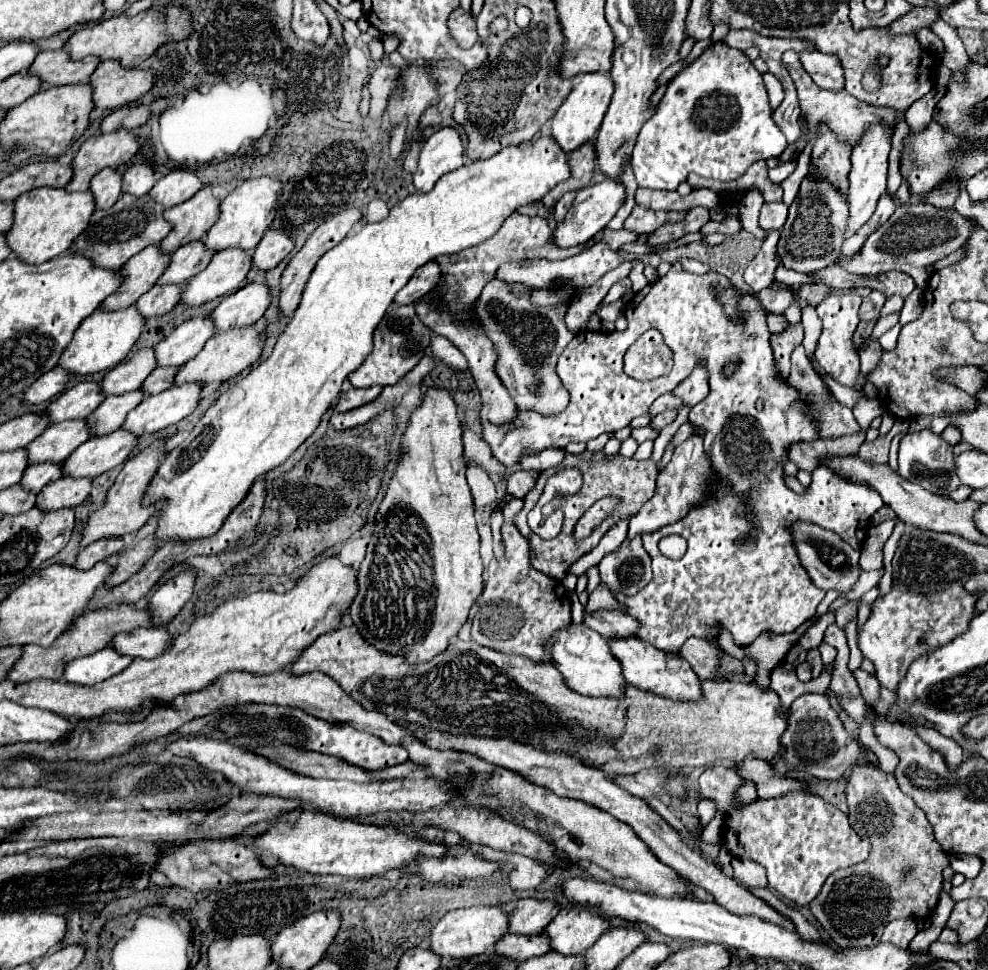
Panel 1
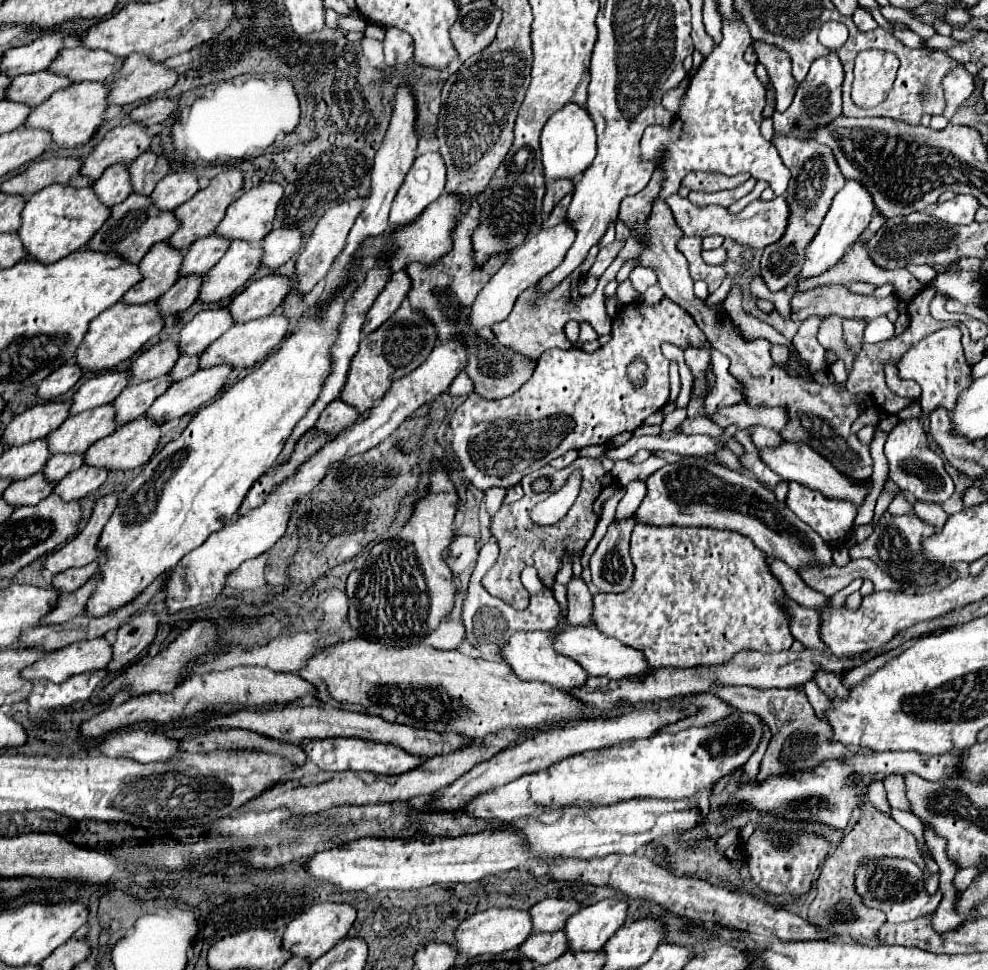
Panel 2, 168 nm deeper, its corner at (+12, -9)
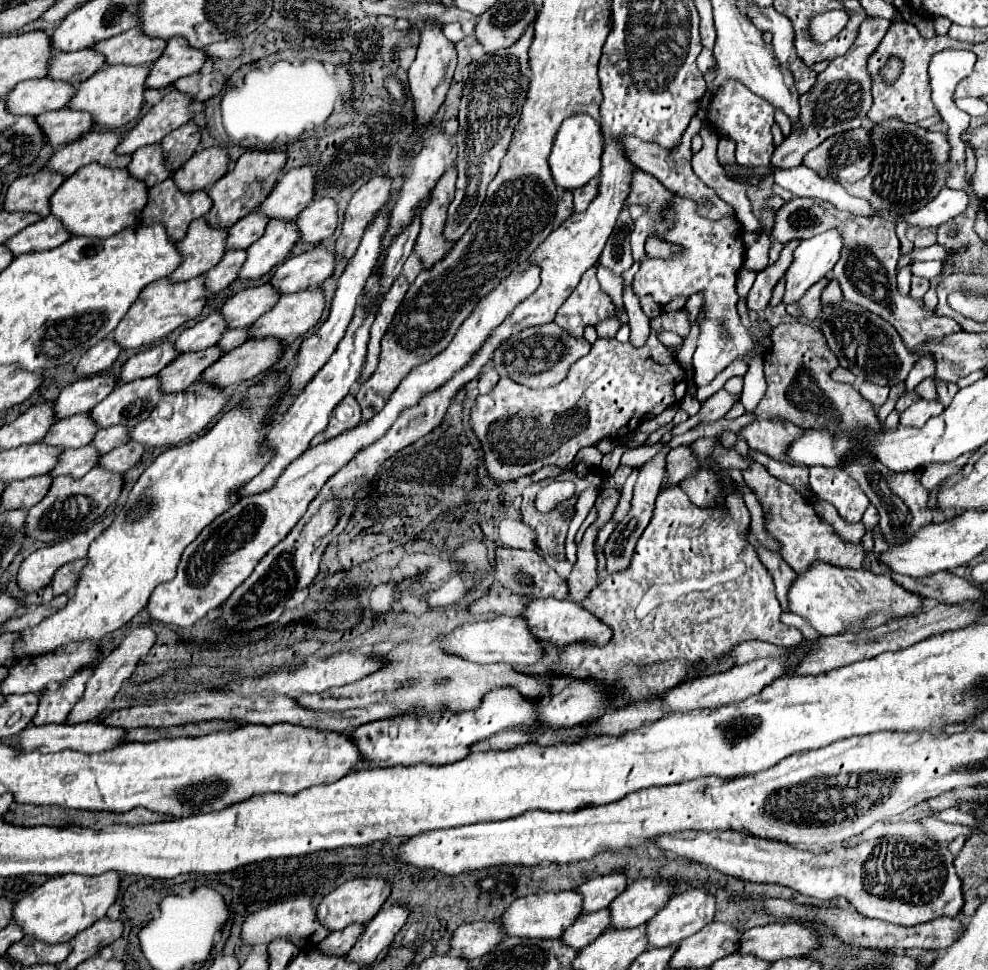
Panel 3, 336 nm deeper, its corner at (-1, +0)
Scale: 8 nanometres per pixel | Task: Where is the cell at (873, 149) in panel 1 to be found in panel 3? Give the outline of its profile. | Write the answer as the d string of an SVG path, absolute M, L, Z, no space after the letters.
M836 227L804 239L794 251L794 261L786 271L784 303L798 301L810 285L826 277L840 259L842 249L844 237Z

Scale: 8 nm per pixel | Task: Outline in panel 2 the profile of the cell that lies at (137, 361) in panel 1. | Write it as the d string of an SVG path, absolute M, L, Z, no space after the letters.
M165 340L153 344L149 350L145 350L141 356L137 356L129 368L131 378L141 380L151 380L159 378L163 374L169 374L177 358L181 356L177 340Z

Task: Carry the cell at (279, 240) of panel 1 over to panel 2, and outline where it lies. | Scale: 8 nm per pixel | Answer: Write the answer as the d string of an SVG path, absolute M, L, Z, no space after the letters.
M277 228L271 230L265 238L261 248L265 250L263 254L263 266L277 270L283 266L291 256L295 256L303 246L303 236L295 228Z

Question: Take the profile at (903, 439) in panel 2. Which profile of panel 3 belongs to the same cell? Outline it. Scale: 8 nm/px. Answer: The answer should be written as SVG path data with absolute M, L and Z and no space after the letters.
M916 401L912 403L902 415L900 415L900 425L904 427L922 427L930 417L936 417L938 413L944 411L944 405L940 401Z

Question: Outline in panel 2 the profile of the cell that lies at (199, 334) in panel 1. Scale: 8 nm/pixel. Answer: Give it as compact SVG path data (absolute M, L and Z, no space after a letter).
M229 308L199 312L181 330L181 354L187 354L187 356L203 354L207 346L215 342L221 334L225 334L233 324L235 322L229 314Z

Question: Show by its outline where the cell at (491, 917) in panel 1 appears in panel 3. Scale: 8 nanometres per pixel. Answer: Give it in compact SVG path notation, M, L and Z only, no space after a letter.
M576 889L568 891L556 891L556 893L546 893L546 891L536 891L526 897L520 897L512 901L510 907L500 915L498 925L504 933L504 937L530 937L530 939L558 939L562 931L574 923L574 919L580 915L580 897Z

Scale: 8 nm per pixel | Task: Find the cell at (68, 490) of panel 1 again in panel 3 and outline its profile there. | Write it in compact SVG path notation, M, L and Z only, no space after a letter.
M126 443L126 445L120 445L118 449L102 455L96 463L96 467L100 469L106 469L106 471L112 471L112 473L124 473L128 469L132 469L140 455L144 453L144 445L138 445L138 443Z

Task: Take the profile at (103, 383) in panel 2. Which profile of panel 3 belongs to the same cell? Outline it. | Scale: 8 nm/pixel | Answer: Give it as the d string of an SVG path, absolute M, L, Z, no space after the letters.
M172 341L156 345L156 347L146 349L146 351L140 351L122 365L122 371L118 375L118 385L120 383L130 383L134 379L152 377L158 371L162 371L166 367L166 363L174 361L176 357L178 357L178 351L174 349Z

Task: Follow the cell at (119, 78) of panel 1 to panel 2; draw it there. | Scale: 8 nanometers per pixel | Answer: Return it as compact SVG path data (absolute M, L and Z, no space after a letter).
M129 54L119 72L115 72L107 84L113 86L107 96L109 104L133 104L141 100L149 100L159 92L169 90L177 82L179 74L165 64L155 64L145 54Z

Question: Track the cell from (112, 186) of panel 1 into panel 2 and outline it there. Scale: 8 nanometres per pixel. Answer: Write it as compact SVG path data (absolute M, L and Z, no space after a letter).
M125 164L109 166L103 172L103 176L93 184L93 190L103 204L107 204L107 206L121 204L133 192L127 166Z

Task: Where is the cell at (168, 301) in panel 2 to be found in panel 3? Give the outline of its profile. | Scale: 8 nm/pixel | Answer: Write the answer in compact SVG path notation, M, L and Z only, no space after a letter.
M242 249L226 251L222 255L222 259L204 275L206 277L206 281L204 281L206 293L214 295L214 293L226 289L238 277L238 269L242 267L242 261L244 261L244 251Z

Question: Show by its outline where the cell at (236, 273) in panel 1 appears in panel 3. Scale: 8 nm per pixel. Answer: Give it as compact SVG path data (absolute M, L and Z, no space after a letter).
M272 219L264 235L246 247L246 261L240 267L238 279L258 279L278 267L290 253L292 245L298 241L298 233L294 231L294 223Z

